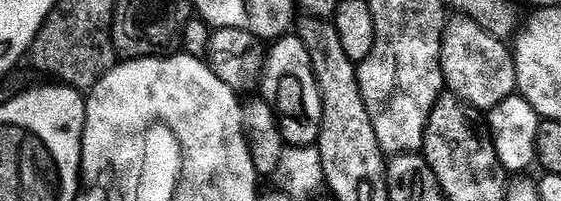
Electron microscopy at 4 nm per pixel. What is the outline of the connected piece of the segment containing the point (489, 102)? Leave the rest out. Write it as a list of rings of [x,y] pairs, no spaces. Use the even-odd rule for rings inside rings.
[[[462,16],[455,20],[455,23],[451,22],[446,27],[441,37],[441,49],[438,51],[443,81],[456,90],[452,91],[468,107],[476,106],[483,112],[490,112],[516,93],[515,55],[504,39],[495,38],[477,23]]]

